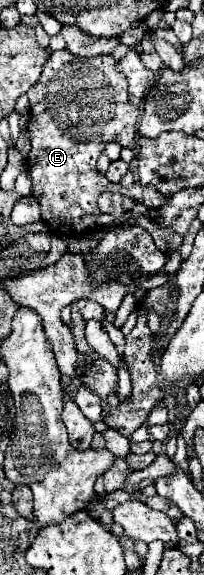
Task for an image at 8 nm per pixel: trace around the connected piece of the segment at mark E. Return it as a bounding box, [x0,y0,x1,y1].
[27,51,169,235]

